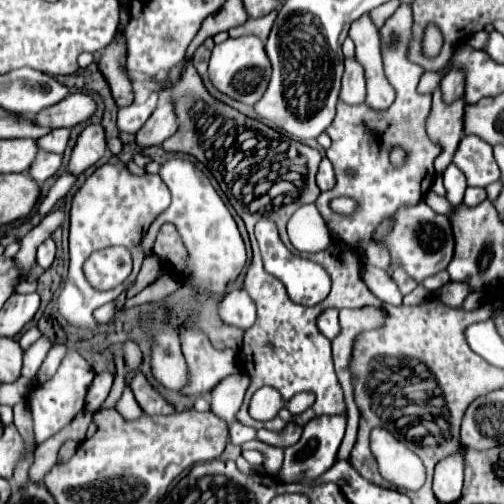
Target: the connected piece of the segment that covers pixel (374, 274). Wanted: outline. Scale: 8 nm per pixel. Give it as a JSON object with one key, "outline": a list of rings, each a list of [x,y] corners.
{"outline":[[[364,267],[364,283],[368,285],[368,289],[384,303],[392,303],[392,305],[400,305],[402,303],[402,293],[398,291],[396,283],[392,281],[392,277],[388,272],[376,267]]]}

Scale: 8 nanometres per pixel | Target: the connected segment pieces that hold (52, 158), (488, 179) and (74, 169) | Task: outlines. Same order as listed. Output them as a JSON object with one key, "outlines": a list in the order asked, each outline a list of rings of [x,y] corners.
{"outlines":[[[[38,151],[36,159],[32,161],[28,175],[32,179],[36,179],[36,183],[44,183],[46,179],[50,179],[62,165],[62,155],[52,155],[46,151]]],[[[464,137],[454,155],[454,163],[462,169],[470,187],[488,187],[498,181],[498,165],[492,147],[476,137]]],[[[88,125],[76,139],[76,145],[70,153],[70,161],[66,165],[66,173],[80,175],[88,167],[96,165],[104,151],[106,151],[104,129],[100,125]]]]}

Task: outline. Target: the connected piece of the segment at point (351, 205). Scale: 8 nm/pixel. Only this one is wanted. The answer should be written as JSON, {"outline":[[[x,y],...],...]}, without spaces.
{"outline":[[[340,197],[340,199],[334,199],[334,201],[332,201],[332,209],[338,211],[338,213],[352,213],[352,211],[356,209],[356,203],[354,203],[352,199]]]}

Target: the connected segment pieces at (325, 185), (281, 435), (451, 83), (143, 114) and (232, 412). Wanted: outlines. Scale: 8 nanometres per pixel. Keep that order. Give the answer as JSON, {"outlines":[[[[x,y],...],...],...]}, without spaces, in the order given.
{"outlines":[[[[326,157],[320,163],[320,169],[318,169],[316,179],[318,179],[320,191],[328,191],[334,185],[334,169],[332,169],[332,165],[330,165],[330,161]]],[[[293,423],[287,425],[281,432],[262,429],[262,441],[268,443],[268,445],[276,445],[276,447],[288,447],[288,445],[294,445],[294,443],[298,442],[302,434],[302,429],[302,427],[298,427]]],[[[450,71],[442,83],[440,83],[440,89],[442,89],[442,101],[444,103],[454,103],[458,99],[462,99],[464,95],[464,75],[462,71]]],[[[152,93],[146,103],[132,103],[130,107],[120,109],[118,111],[118,121],[116,121],[118,131],[136,133],[144,125],[144,121],[148,121],[152,111],[156,109],[156,101],[158,101],[158,95]]],[[[234,373],[220,381],[212,389],[212,413],[224,419],[226,423],[236,421],[236,413],[244,401],[246,389],[250,385],[250,377],[246,373]]]]}

